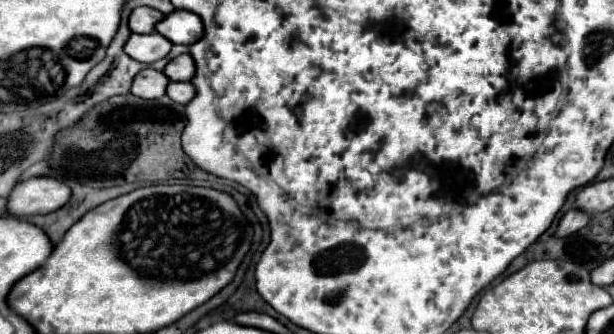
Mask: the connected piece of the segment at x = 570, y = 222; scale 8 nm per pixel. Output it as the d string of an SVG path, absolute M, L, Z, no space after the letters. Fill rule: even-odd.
M569 210L567 214L563 214L563 218L559 220L559 226L555 230L557 238L565 238L577 230L581 230L585 224L589 222L589 216L579 212L579 210Z

